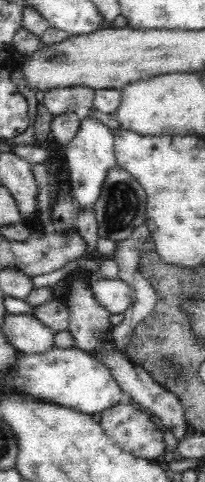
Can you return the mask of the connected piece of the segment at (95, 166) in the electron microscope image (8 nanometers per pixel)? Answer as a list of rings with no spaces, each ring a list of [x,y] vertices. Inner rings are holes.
[[[81,117],[80,126],[75,137],[66,145],[63,151],[65,155],[65,172],[72,197],[81,208],[94,205],[99,197],[106,173],[116,165],[114,156],[114,135],[112,129],[90,117]]]

